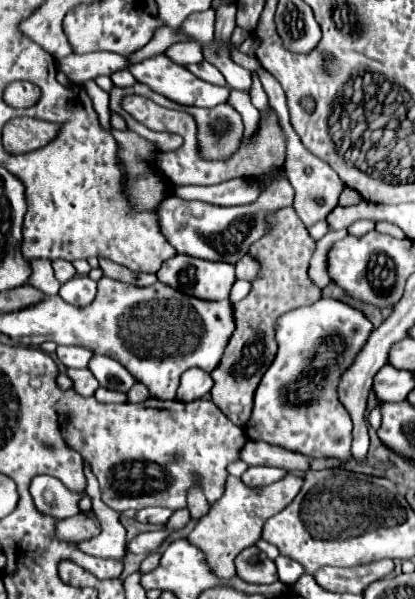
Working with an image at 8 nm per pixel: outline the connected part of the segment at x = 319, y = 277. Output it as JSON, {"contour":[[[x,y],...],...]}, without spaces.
{"contour":[[[328,231],[318,243],[316,243],[316,249],[312,253],[312,259],[310,259],[308,277],[310,281],[321,289],[325,288],[330,282],[328,273],[326,271],[326,259],[328,249],[340,239],[340,231]]]}

